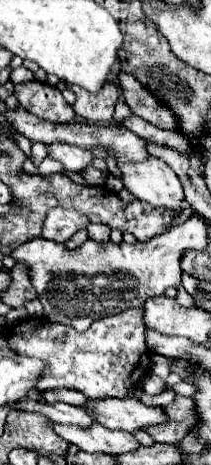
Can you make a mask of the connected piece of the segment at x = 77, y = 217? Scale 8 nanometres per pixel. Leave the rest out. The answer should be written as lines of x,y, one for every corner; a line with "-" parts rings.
51,209
45,223
43,223
43,237
57,241
57,243
65,243
69,241
77,231
87,229
89,219
79,213
79,211
69,211
69,209

